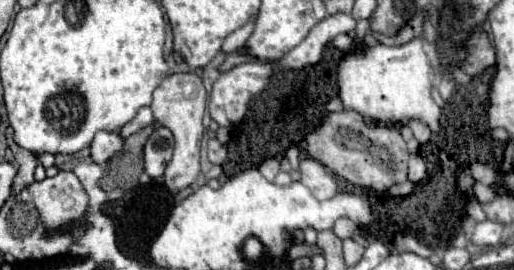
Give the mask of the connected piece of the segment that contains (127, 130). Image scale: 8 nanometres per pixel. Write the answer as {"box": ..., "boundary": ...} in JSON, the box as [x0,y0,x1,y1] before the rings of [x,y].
{"box":[120,107,152,139],"boundary":[[[144,107],[144,109],[140,109],[140,111],[136,113],[136,117],[134,117],[128,125],[124,125],[124,127],[120,129],[120,137],[122,137],[122,139],[128,139],[130,135],[138,133],[140,129],[148,127],[150,123],[152,123],[152,109],[150,109],[150,107]]]}

